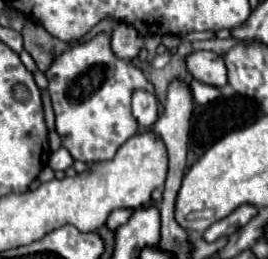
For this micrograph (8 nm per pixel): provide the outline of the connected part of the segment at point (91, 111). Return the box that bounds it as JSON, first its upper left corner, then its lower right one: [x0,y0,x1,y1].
[45,33,153,163]

